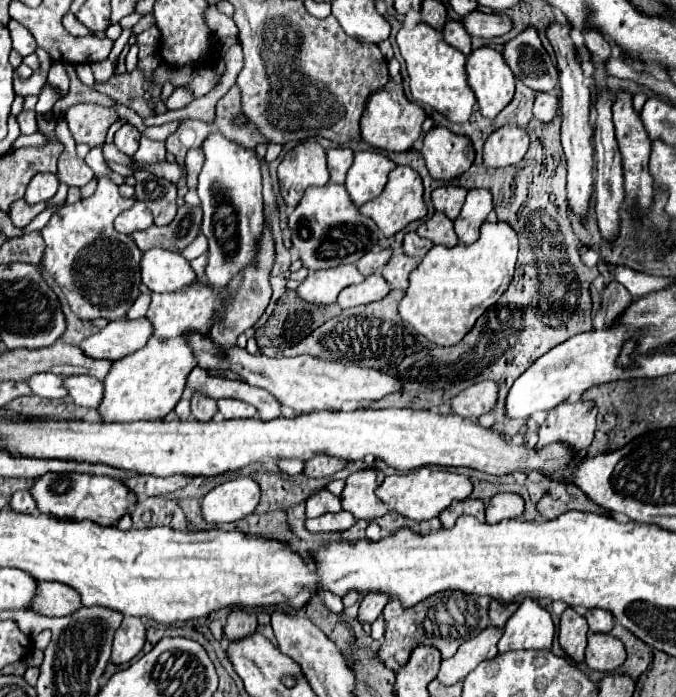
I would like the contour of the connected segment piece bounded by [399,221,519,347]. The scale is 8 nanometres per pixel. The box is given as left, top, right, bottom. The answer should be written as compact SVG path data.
M497 221L483 223L481 235L471 245L443 247L435 245L409 277L409 289L399 303L399 315L429 341L449 347L459 343L483 315L509 287L517 261L517 233Z

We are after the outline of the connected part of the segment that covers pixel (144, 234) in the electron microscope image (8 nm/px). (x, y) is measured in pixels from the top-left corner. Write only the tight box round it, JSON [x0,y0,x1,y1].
[133,207,201,253]

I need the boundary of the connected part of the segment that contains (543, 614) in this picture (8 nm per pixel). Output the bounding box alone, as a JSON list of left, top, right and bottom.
[499,599,555,653]

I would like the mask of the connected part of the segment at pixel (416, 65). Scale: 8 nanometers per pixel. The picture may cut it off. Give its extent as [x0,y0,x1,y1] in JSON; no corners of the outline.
[397,23,475,123]

